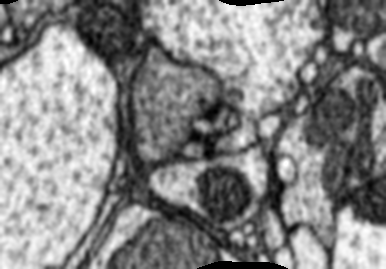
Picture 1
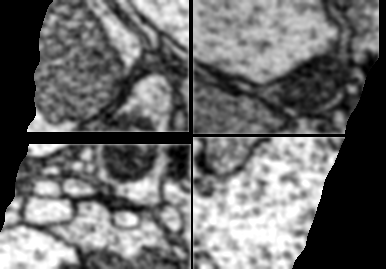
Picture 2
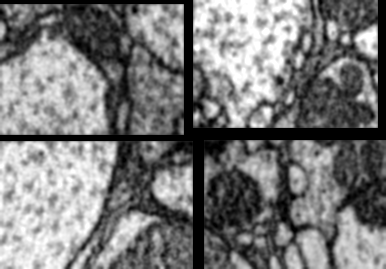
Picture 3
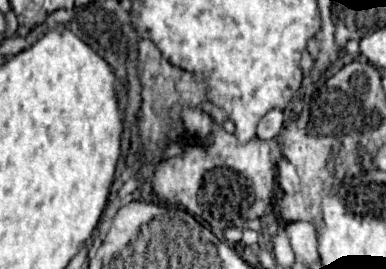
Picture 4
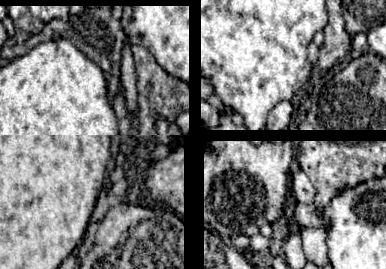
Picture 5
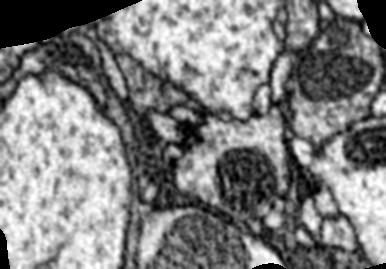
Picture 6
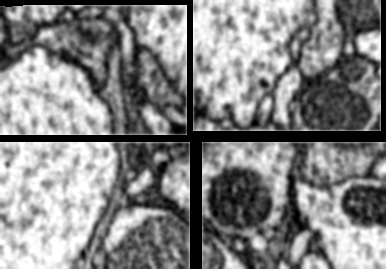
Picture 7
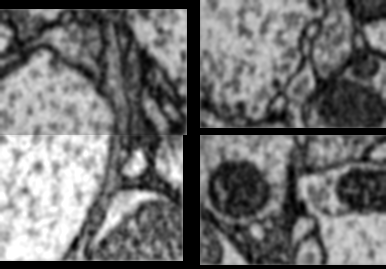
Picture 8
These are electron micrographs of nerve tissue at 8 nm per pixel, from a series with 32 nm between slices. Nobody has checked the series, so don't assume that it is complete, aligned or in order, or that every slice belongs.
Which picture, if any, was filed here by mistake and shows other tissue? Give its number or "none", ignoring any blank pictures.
none

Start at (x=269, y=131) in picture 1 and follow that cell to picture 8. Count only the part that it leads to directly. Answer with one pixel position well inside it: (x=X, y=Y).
(x=278, y=109)

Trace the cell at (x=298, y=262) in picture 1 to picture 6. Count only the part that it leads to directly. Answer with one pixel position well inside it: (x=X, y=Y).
(x=327, y=206)

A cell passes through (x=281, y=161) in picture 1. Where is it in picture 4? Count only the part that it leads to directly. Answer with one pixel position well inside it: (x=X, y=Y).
(x=287, y=174)

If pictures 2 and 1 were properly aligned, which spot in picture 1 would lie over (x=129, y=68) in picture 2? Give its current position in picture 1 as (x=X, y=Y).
(x=153, y=211)

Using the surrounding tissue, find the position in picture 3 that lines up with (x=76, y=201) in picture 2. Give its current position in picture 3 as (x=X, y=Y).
(x=295, y=230)

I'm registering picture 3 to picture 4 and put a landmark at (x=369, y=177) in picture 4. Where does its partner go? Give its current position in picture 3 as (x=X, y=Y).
(x=379, y=182)

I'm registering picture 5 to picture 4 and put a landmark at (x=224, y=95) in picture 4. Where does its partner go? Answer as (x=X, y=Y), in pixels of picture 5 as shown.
(x=233, y=89)

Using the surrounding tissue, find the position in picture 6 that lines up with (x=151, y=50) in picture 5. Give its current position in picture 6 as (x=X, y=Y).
(x=134, y=57)

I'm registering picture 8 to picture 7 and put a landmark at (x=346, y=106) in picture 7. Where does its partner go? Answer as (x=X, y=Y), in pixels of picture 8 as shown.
(x=364, y=106)

